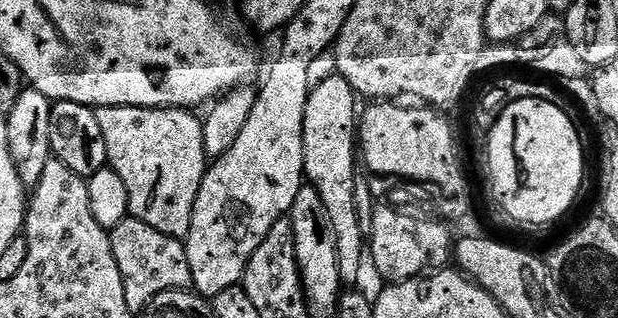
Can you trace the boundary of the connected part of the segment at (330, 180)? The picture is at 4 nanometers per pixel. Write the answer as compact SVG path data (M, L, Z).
M341 76L325 79L313 89L305 103L305 123L303 124L303 171L306 180L321 195L325 208L329 211L329 220L333 222L333 235L337 235L337 271L341 271L344 286L355 287L359 281L359 272L365 265L365 239L361 235L361 223L357 223L357 202L353 200L353 187L357 170L357 94L353 86Z

